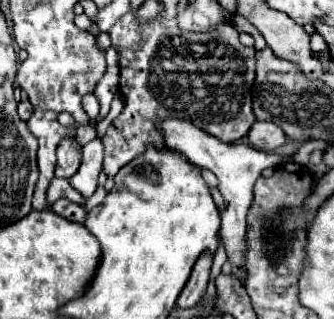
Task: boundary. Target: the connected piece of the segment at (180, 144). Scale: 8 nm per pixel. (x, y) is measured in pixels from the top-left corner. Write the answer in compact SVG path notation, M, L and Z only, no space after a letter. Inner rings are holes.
M165 119L159 123L159 129L163 131L163 137L167 139L167 145L171 149L185 153L193 165L201 165L217 175L219 191L221 191L223 201L225 201L225 209L221 211L221 237L223 237L225 249L227 249L227 257L233 263L233 275L239 275L239 279L243 281L247 275L243 269L245 215L253 203L253 185L263 169L279 165L279 155L259 151L259 149L243 145L243 143L233 143L233 145L221 143L213 135L207 135L205 131L201 131L199 127L195 127L189 121L183 121L183 119Z

